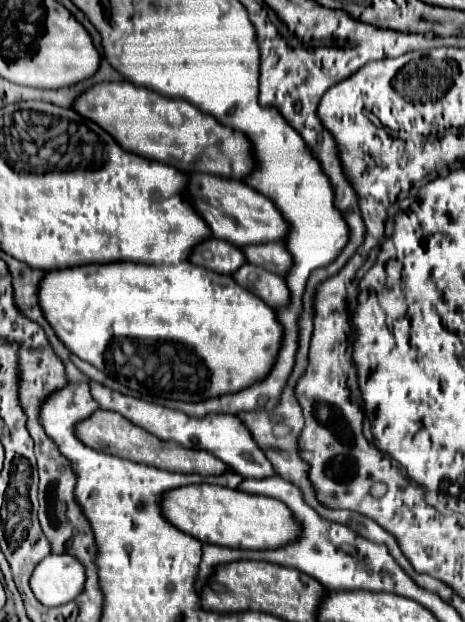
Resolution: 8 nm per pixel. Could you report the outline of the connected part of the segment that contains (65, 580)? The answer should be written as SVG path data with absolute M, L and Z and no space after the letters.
M49 555L37 565L31 589L43 605L65 605L85 587L85 567L73 555Z

